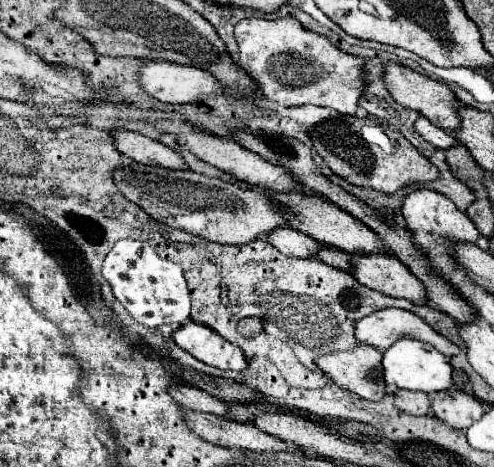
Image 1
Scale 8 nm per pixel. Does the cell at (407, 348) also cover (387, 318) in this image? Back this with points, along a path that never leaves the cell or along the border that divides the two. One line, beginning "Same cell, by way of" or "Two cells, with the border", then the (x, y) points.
Two cells, with the border (383, 352), (387, 351), (398, 339), (408, 337), (408, 339), (417, 339), (418, 341), (429, 343), (432, 347), (435, 347), (450, 358)

